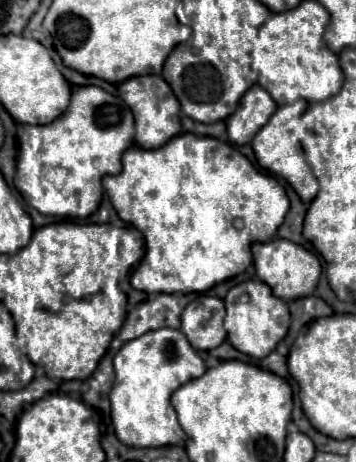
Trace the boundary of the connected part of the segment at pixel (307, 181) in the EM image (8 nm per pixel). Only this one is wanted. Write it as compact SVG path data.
M297 100L297 102L293 102L293 104L279 106L277 112L269 118L269 124L265 124L265 128L261 128L261 130L257 132L257 136L253 138L251 146L253 150L255 150L257 164L259 164L261 168L265 168L265 170L269 170L269 172L273 172L273 174L285 178L285 180L295 188L295 192L299 194L299 198L301 198L303 202L311 202L313 196L317 194L319 184L317 184L317 178L313 176L311 168L309 168L309 164L307 164L307 160L305 160L305 152L303 152L299 140L293 136L293 128L291 128L291 124L289 124L293 118L299 118L299 116L303 114L305 106L307 106L305 100Z

